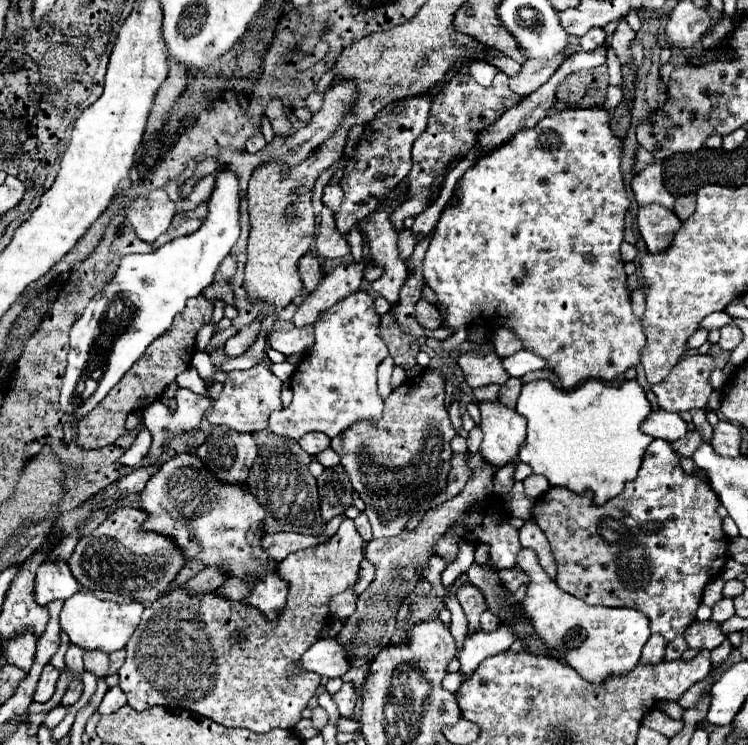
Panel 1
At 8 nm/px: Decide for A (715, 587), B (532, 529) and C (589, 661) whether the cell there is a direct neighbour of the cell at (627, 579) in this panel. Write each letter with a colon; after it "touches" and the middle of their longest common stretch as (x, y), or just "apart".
A: touches (705, 586)
B: touches (549, 546)
C: touches (605, 605)

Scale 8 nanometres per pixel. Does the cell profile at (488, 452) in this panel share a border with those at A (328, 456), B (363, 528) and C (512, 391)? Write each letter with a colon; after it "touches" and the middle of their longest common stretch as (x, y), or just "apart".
A: apart
B: apart
C: touches (502, 402)

